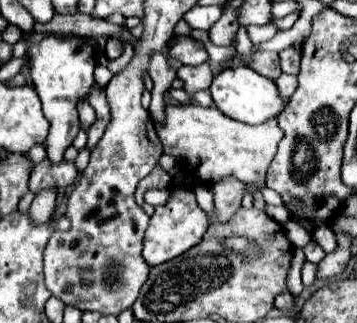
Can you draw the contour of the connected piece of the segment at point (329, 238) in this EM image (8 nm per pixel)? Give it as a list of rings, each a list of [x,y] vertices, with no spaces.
[[[326,222],[314,224],[312,236],[314,236],[314,240],[316,240],[326,252],[332,252],[332,250],[336,248],[336,238],[334,238],[334,234],[332,234],[332,230],[330,230],[330,226],[328,226]]]

